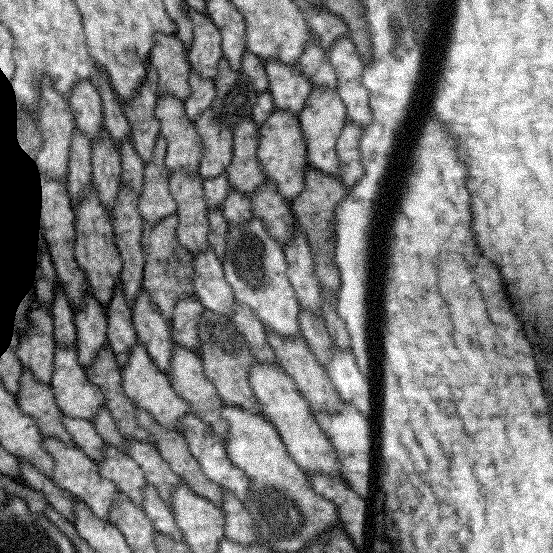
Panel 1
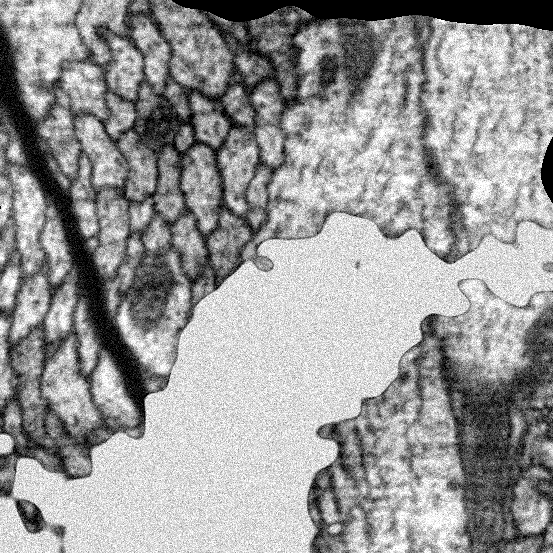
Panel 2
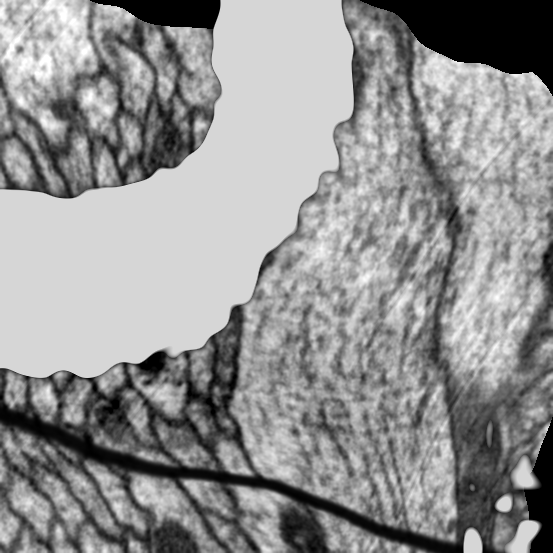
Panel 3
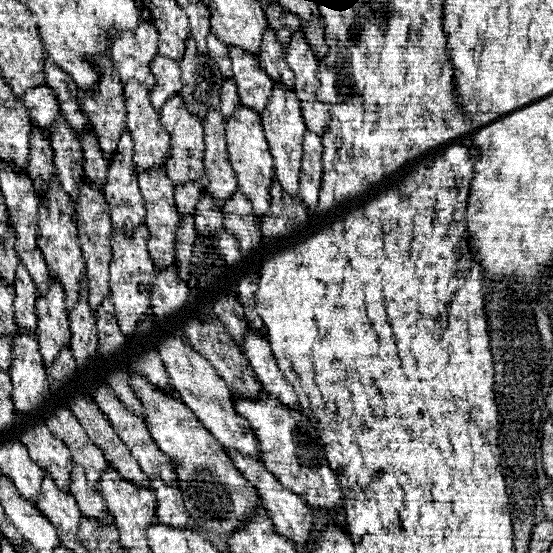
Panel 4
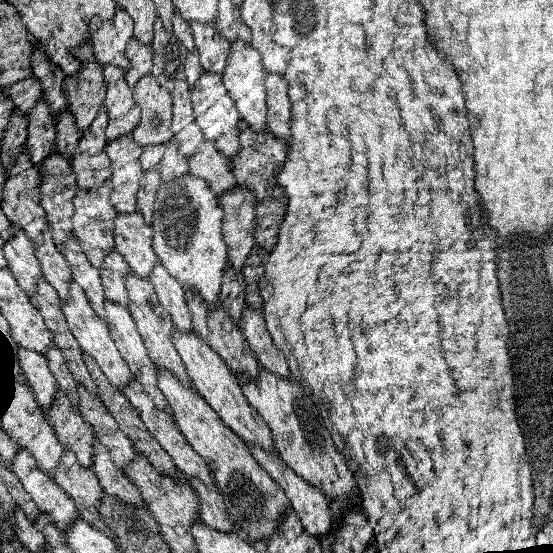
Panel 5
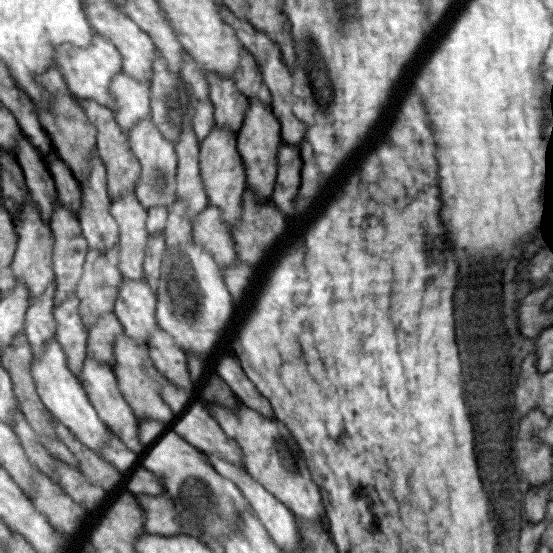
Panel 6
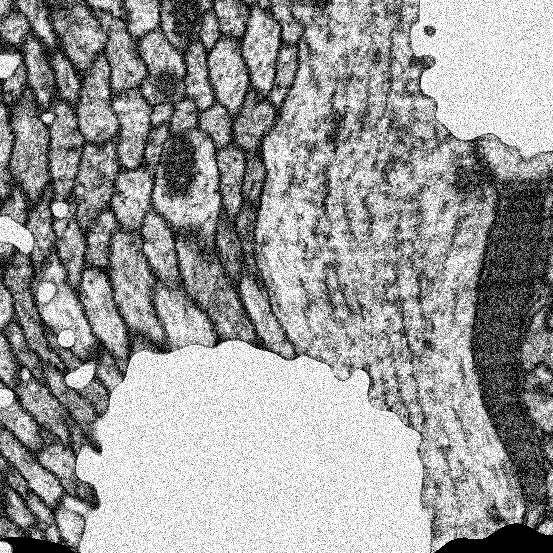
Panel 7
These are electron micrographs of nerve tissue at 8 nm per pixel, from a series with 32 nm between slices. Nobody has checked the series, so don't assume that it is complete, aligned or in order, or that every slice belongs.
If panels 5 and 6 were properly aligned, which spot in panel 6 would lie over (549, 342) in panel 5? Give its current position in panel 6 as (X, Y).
(505, 390)

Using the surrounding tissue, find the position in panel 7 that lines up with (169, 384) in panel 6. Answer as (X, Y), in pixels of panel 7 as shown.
(161, 287)

